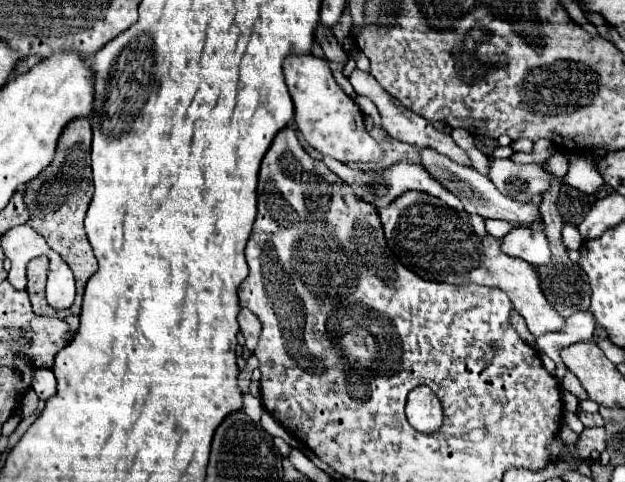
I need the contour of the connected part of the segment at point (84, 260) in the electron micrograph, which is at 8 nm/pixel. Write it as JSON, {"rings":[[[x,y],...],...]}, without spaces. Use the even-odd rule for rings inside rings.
{"rings":[[[84,117],[72,119],[58,139],[54,163],[50,163],[50,167],[46,167],[42,171],[42,175],[32,179],[24,191],[26,209],[30,213],[28,225],[46,239],[50,249],[58,251],[66,259],[66,263],[70,265],[70,269],[74,271],[74,277],[76,277],[76,301],[74,301],[74,305],[70,309],[56,311],[46,303],[46,297],[44,297],[48,257],[32,259],[28,263],[28,287],[26,287],[26,291],[30,295],[30,301],[32,301],[36,315],[58,317],[58,319],[64,319],[68,315],[78,315],[86,281],[98,269],[96,257],[92,253],[92,247],[90,247],[86,231],[84,231],[84,215],[88,211],[88,205],[92,199],[92,189],[94,189],[92,187],[92,169],[90,169],[90,141],[92,141],[92,129],[90,129],[88,119],[84,119]]]}

